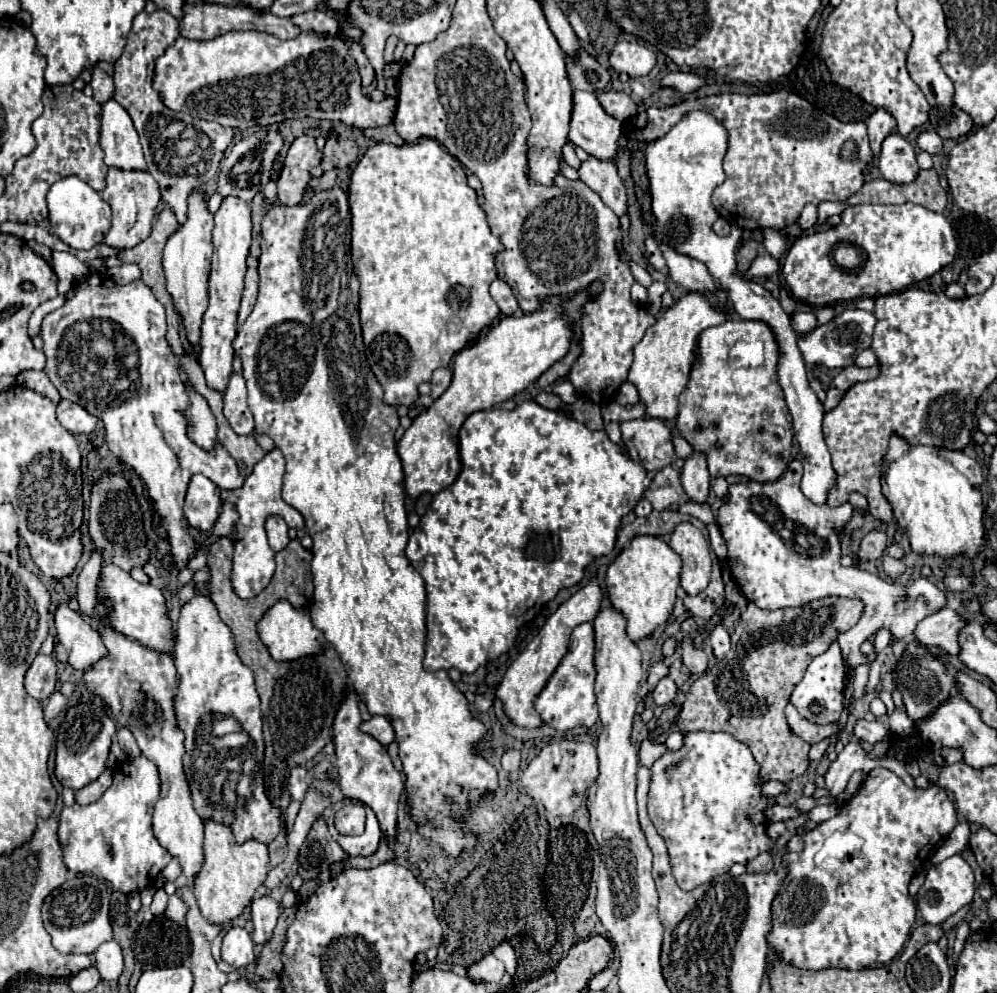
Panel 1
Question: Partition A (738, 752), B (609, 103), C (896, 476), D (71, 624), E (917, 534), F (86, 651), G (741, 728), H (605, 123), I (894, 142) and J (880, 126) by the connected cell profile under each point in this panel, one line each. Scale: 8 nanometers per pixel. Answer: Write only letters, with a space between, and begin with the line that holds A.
A
B
C E
D F
G
H
I
J

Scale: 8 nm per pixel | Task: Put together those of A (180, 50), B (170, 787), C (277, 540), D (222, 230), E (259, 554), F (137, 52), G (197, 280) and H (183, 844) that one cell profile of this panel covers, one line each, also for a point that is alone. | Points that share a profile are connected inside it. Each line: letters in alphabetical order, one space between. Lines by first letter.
A
B H
C
D
E
F
G

